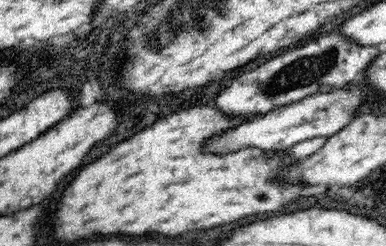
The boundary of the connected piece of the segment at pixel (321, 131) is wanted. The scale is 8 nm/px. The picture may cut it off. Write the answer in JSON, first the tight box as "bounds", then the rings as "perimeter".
{"bounds":[204,82,368,155],"perimeter":[[[352,82],[342,88],[334,88],[330,92],[316,93],[294,103],[278,105],[272,111],[268,111],[266,115],[254,117],[252,121],[244,121],[242,125],[230,129],[230,131],[224,131],[220,135],[214,135],[212,139],[206,139],[204,153],[224,155],[224,153],[236,153],[244,147],[256,147],[256,149],[264,149],[264,151],[270,151],[270,149],[280,151],[280,149],[288,149],[306,139],[329,138],[349,124],[354,118],[354,111],[362,105],[364,97],[368,97],[368,88]]]}

